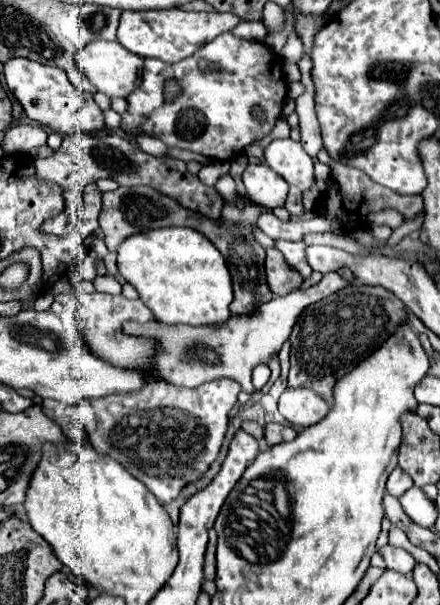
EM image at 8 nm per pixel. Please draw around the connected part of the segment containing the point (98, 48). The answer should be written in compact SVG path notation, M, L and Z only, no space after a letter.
M95 40L89 42L85 48L79 50L75 56L75 62L79 70L87 76L87 80L103 94L107 96L121 96L127 98L135 86L139 86L139 72L143 70L143 58L125 50L119 42L109 42L109 40Z

